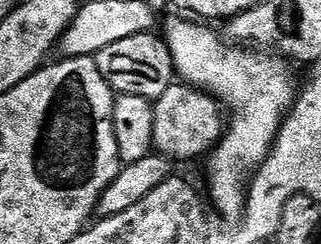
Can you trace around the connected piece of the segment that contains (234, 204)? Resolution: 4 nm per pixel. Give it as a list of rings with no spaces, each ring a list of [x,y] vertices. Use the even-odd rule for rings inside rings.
[[[190,19],[182,20],[186,21],[167,23],[164,40],[174,60],[175,74],[185,84],[210,94],[228,110],[228,124],[225,126],[222,140],[214,146],[208,157],[208,162],[210,161],[210,197],[214,200],[214,205],[224,220],[237,223],[242,220],[242,214],[246,211],[248,186],[254,174],[269,157],[270,150],[274,148],[274,140],[278,138],[278,132],[282,130],[286,114],[294,106],[300,85],[299,82],[294,82],[294,73],[289,69],[291,66],[281,56],[263,55],[261,52],[249,51],[242,47],[231,47],[224,43],[219,34],[218,38],[212,30],[205,29],[202,26],[205,24],[195,23]]]

